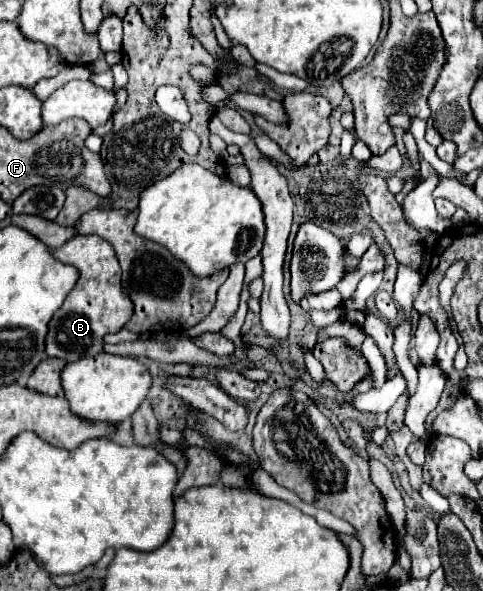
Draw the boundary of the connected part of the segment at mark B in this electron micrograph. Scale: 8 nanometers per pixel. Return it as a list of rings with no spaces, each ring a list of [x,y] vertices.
[[[75,235],[59,249],[53,257],[79,269],[79,281],[67,295],[61,309],[49,323],[45,351],[49,357],[79,361],[81,357],[97,355],[103,351],[103,335],[117,333],[133,315],[133,301],[121,285],[121,265],[113,253],[113,245],[99,235]]]

